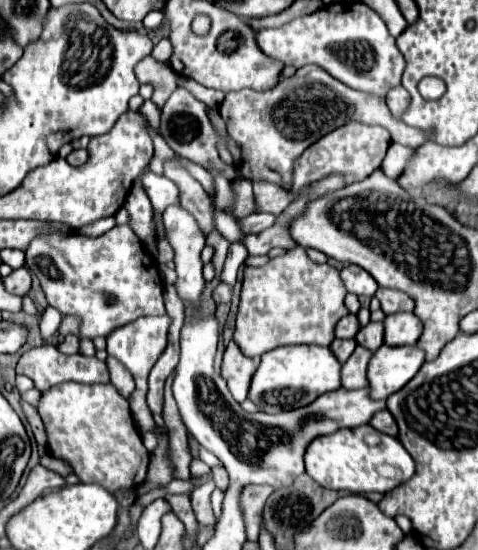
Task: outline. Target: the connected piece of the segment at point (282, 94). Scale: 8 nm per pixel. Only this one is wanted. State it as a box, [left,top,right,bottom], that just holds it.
[219,66,427,190]

